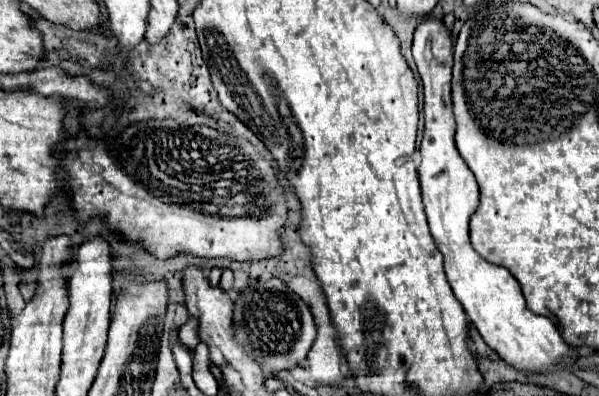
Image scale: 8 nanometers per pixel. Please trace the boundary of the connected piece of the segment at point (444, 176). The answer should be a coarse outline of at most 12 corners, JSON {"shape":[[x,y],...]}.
{"shape":[[414,31],[418,179],[448,283],[498,357],[554,375],[582,359],[470,245],[478,183],[454,145],[452,39]]}

